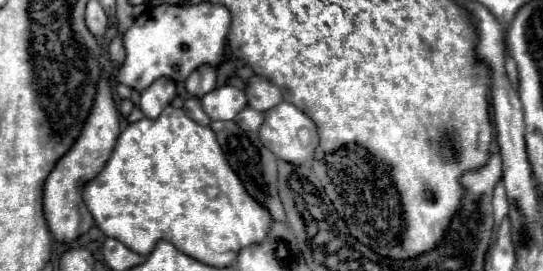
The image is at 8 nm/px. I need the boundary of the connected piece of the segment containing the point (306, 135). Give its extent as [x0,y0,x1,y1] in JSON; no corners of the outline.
[259,101,317,165]

